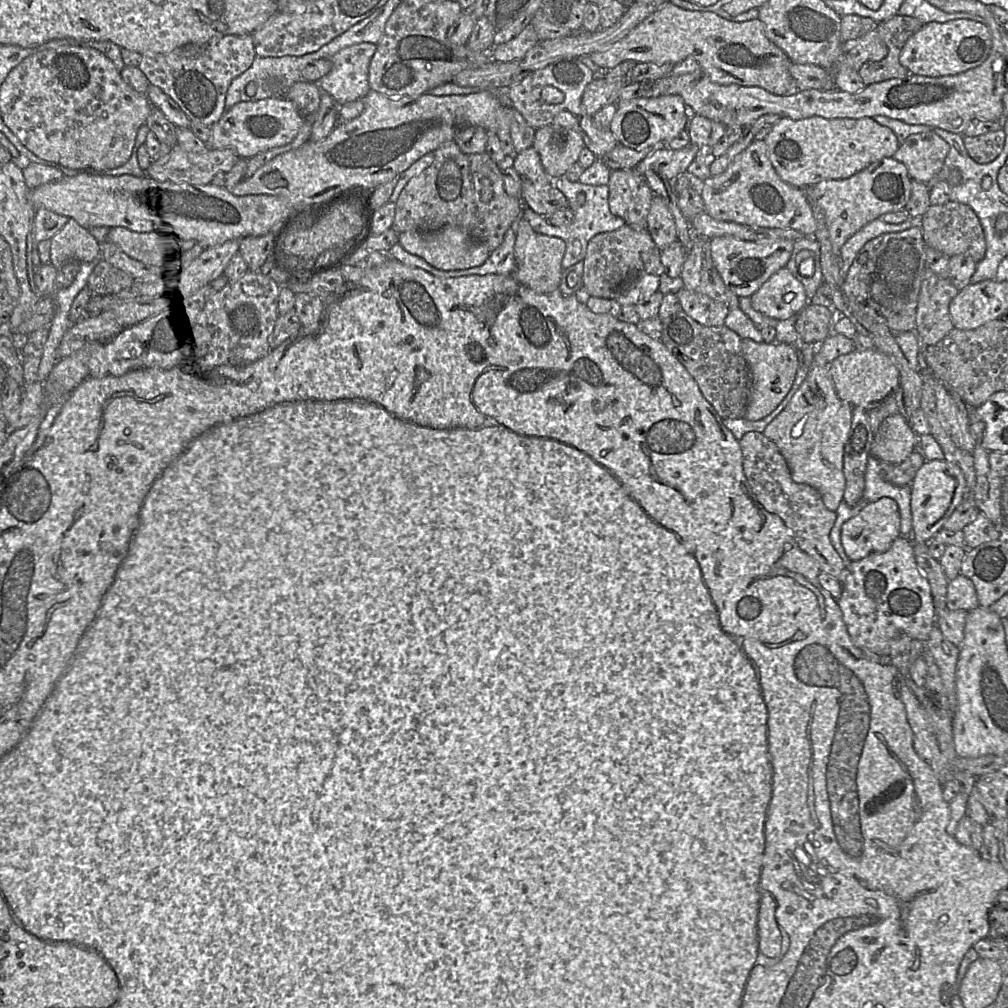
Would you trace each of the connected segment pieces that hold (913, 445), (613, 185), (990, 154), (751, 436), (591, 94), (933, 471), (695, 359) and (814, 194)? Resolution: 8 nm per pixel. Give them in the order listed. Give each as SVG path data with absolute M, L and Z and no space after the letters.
M903 415L888 416L874 433L870 454L880 462L900 464L917 448L917 438Z
M634 168L614 170L607 186L610 212L622 218L626 225L646 228L655 195L644 176Z
M1003 130L963 138L969 156L980 164L993 162L1004 148L1006 135Z
M745 433L739 439L739 444L743 455L745 483L755 500L766 511L781 518L793 533L798 547L817 563L821 572L843 582L848 575L847 566L834 549L829 536L836 521L836 512L826 508L816 489L793 481L785 458L776 444L763 433Z
M634 62L622 63L602 78L594 80L582 95L582 107L593 115L610 104L621 101L621 94L631 82Z
M945 460L926 461L916 472L911 484L911 541L928 543L940 532L946 521L961 504L967 482L962 470Z
M683 310L662 322L660 340L697 382L704 398L722 419L745 417L750 397L750 372L742 352L742 338L725 326L703 326Z
M883 158L843 180L824 180L806 189L811 206L822 211L833 252L839 254L846 241L867 223L890 212L905 208L912 189L912 179L903 163Z

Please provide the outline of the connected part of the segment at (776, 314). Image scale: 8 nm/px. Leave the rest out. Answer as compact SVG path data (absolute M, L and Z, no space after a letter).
M786 268L774 273L750 301L754 310L776 320L796 316L809 303L803 284Z

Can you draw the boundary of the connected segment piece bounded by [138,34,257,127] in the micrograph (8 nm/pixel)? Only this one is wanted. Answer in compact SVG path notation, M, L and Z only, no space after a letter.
M251 34L225 35L202 43L192 43L166 53L142 53L138 65L151 85L159 87L172 98L191 123L211 127L227 110L225 100L231 82L248 70L257 56Z

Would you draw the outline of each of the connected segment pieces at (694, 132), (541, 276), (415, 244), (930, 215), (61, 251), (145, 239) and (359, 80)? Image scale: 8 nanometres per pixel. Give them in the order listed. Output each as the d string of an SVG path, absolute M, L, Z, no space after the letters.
M688 108L687 128L690 137L690 145L696 145L701 149L710 149L724 135L727 126L695 113Z
M520 218L516 231L514 254L516 267L511 276L519 284L539 293L551 292L559 287L563 267L561 265L566 244L563 240L536 233L527 220Z
M446 225L436 231L405 231L398 234L400 246L412 255L425 260L431 266L445 271L464 270L482 265L493 250L489 250L482 242L475 240L468 231L455 226Z
M951 200L940 205L931 205L918 219L926 247L940 251L949 257L965 255L979 262L986 253L985 233L975 212L960 202Z
M73 220L68 222L50 239L50 264L59 269L69 261L98 263L99 243L88 229Z
M112 228L108 230L106 241L117 246L130 259L147 266L163 266L171 260L169 238Z
M362 42L340 50L330 59L331 71L313 83L318 83L321 91L328 93L338 106L362 99L370 91L368 71L376 47Z

